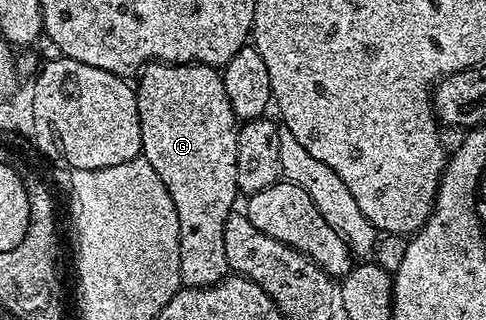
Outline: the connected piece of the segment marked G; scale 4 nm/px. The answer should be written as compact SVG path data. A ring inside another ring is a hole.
M151 62L148 63L147 67L142 69L138 73L137 87L135 88L137 110L140 114L140 128L141 128L141 142L142 146L142 159L149 162L149 166L153 166L153 170L157 170L157 178L161 178L161 182L165 182L165 190L173 198L173 206L177 210L177 222L179 223L179 278L182 287L185 288L212 288L214 284L219 284L224 278L229 274L229 269L227 267L227 259L225 258L225 222L233 214L233 209L231 208L235 204L235 196L240 195L239 187L237 186L237 150L239 149L239 129L241 127L240 121L233 114L233 106L229 102L229 94L225 94L225 86L223 85L223 78L220 69L211 68L208 64L165 64L162 62Z

